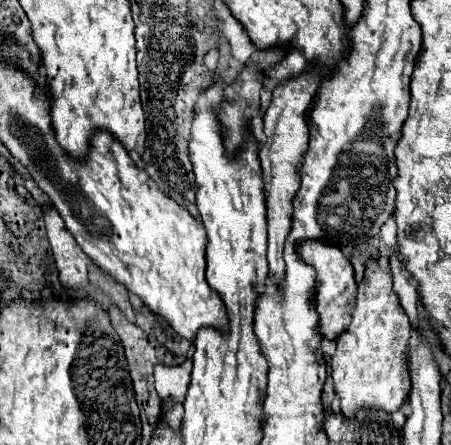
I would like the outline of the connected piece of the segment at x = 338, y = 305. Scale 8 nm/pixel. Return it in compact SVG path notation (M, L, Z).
M304 240L298 244L298 256L312 264L316 270L316 284L314 284L314 308L318 312L318 330L324 338L336 340L346 326L350 324L350 312L354 310L354 296L356 296L356 280L354 268L350 260L342 254L338 246L324 244L318 240Z

